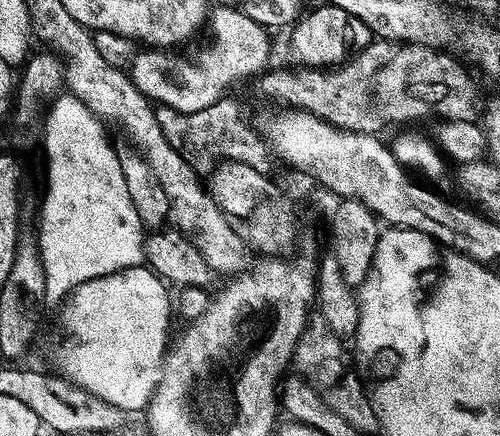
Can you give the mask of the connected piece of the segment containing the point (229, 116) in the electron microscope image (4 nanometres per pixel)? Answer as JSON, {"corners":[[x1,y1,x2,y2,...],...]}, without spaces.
{"corners":[[225,96,218,104,206,108,206,112,197,114,180,114,167,108,157,109,158,124,162,132,166,132,172,146,183,152,197,168,203,167,203,162,208,162,211,158,221,158,221,163,237,162,268,174,270,148,261,135,260,138,256,135,255,128,246,119,240,118,240,106,231,98]]}

